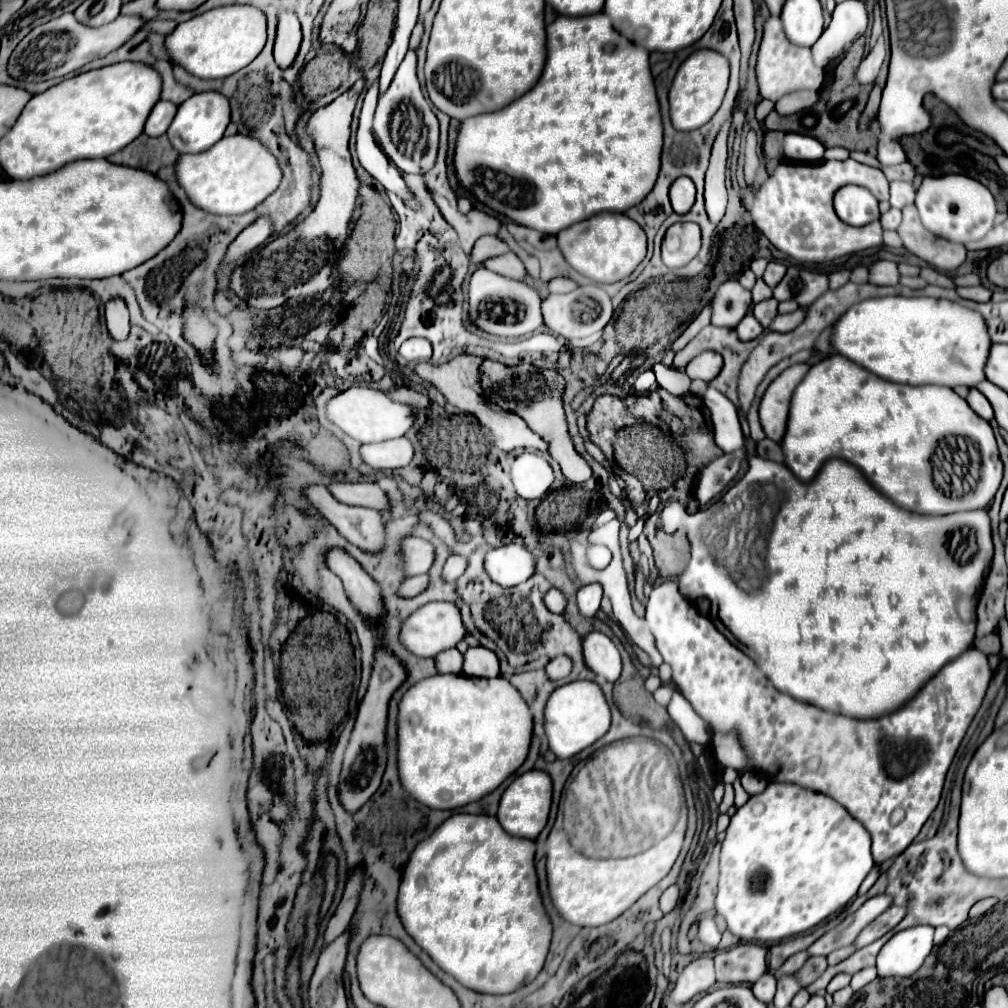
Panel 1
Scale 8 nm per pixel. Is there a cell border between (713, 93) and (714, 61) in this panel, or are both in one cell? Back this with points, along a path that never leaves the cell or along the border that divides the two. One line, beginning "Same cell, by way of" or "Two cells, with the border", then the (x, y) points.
Same cell, by way of (717, 77)

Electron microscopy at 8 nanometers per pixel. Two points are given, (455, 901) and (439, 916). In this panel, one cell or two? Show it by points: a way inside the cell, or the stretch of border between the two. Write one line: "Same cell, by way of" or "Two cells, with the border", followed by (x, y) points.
Same cell, by way of (443, 905)

